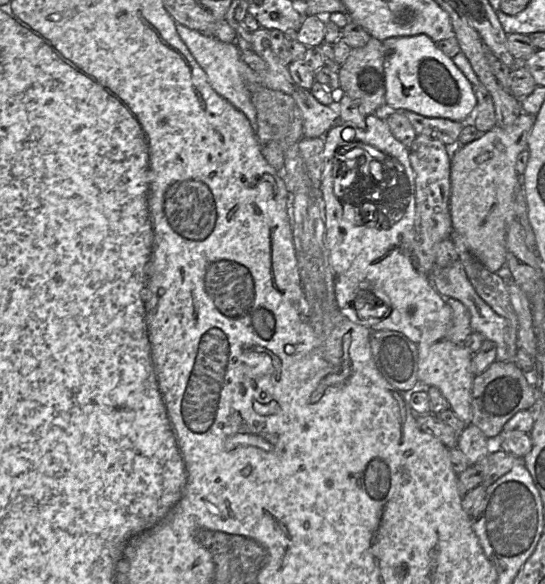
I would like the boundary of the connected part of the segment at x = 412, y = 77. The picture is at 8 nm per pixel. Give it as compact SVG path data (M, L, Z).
M429 36L391 37L382 41L385 48L385 101L398 111L411 111L431 118L468 122L477 104L474 86Z

